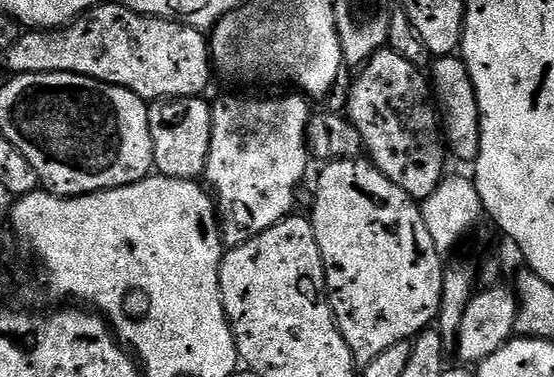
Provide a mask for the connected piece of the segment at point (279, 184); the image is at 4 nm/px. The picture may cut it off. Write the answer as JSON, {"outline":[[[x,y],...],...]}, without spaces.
{"outline":[[[290,93],[284,98],[238,98],[231,94],[228,98],[214,99],[205,182],[217,199],[217,210],[223,225],[221,233],[228,247],[248,242],[294,211],[291,209],[295,206],[295,189],[307,174],[307,125],[311,122],[313,107],[302,93]]]}

